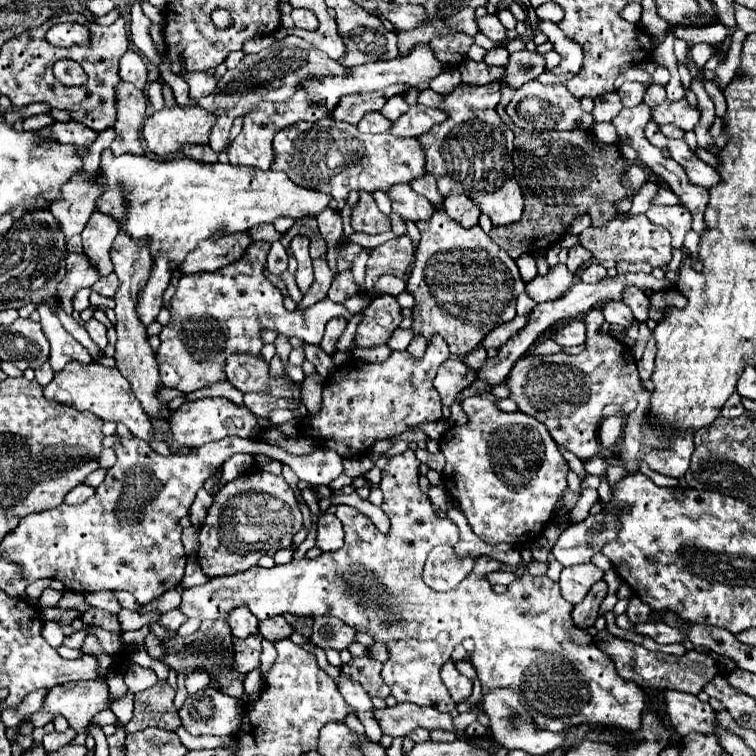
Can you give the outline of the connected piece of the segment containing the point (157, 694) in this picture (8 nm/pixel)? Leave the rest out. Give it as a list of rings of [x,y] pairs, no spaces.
[[[157,683],[143,693],[135,693],[133,719],[127,723],[125,731],[135,733],[145,727],[175,731],[181,721],[177,709],[173,707],[173,697],[175,691],[169,687],[169,683]]]

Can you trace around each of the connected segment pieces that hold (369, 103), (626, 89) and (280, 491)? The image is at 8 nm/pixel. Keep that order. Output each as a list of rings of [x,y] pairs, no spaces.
[[[370,92],[348,94],[345,97],[341,97],[341,101],[337,103],[337,107],[333,109],[331,115],[337,121],[357,123],[366,113],[380,111],[386,103],[386,99],[386,97],[380,97],[374,94],[373,101]]]
[[[625,81],[619,89],[617,89],[617,93],[619,93],[619,97],[621,97],[621,103],[625,105],[625,107],[635,107],[635,105],[639,105],[641,103],[641,99],[643,99],[643,93],[645,93],[645,89],[651,85],[653,81],[649,81],[649,83],[631,83],[631,81]]]
[[[259,469],[245,471],[213,495],[205,523],[199,529],[199,565],[207,577],[241,573],[257,565],[263,555],[275,555],[279,549],[287,549],[301,527],[303,521],[295,493],[283,475]]]

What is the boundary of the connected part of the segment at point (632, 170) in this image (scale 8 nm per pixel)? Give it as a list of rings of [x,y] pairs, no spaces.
[[[631,165],[631,167],[625,171],[625,177],[629,179],[631,187],[637,191],[637,189],[647,181],[647,171],[645,171],[641,165]]]

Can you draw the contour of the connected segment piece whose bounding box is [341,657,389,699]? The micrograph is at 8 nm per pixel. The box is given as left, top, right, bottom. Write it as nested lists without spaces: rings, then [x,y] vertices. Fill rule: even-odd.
[[[357,657],[351,659],[349,663],[343,663],[341,673],[357,681],[369,693],[369,697],[385,699],[389,695],[389,687],[381,679],[381,667],[383,665],[371,657]]]

